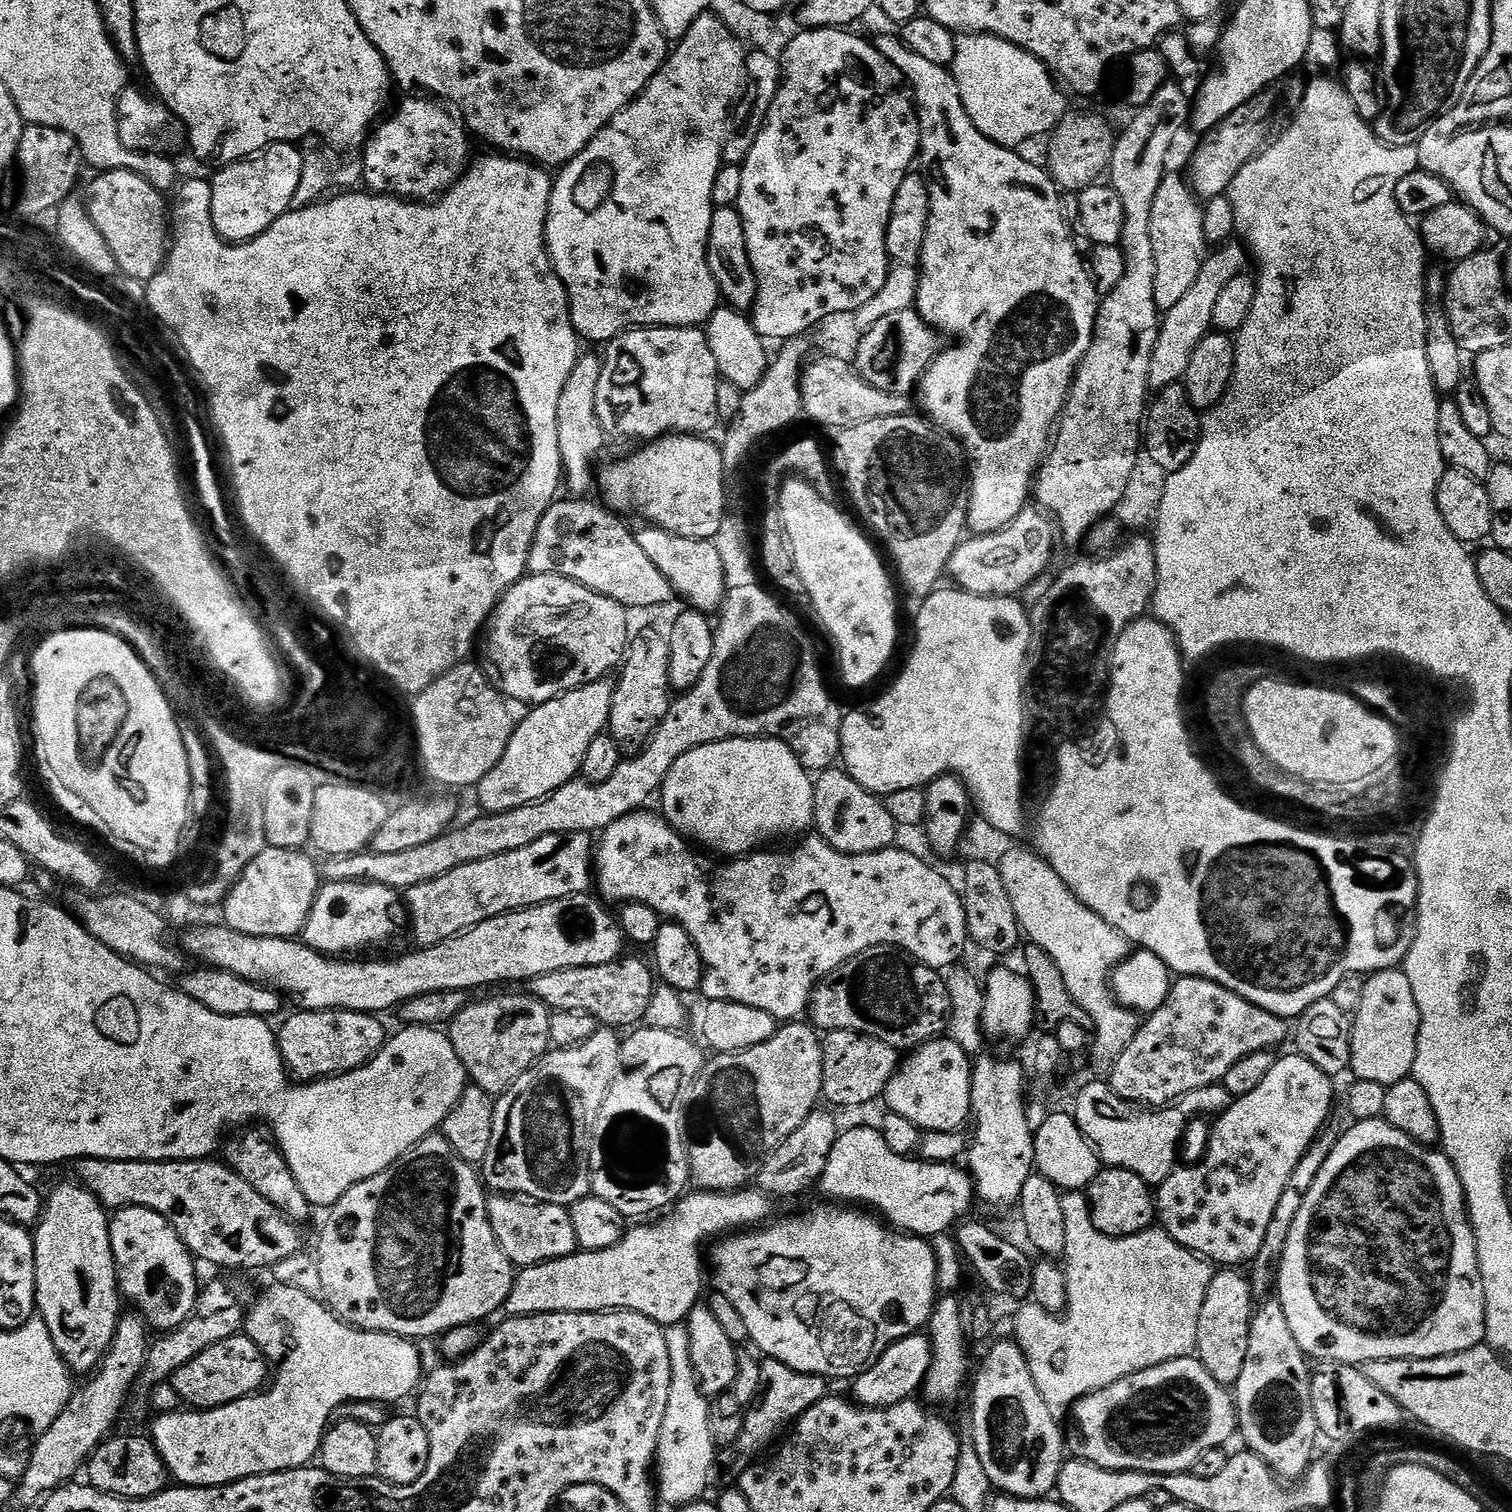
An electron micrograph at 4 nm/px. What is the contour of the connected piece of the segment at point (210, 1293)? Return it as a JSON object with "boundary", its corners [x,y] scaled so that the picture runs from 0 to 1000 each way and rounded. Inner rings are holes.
{"boundary":[[[140,847],[134,850],[132,858],[127,871],[120,877],[109,881],[105,885],[101,886],[98,892],[98,897],[95,905],[93,907],[92,915],[93,916],[103,917],[109,915],[126,898],[131,898],[134,893],[139,893],[142,888],[147,888],[147,885],[157,883],[163,876],[163,860],[159,858],[159,854],[151,847]]]}

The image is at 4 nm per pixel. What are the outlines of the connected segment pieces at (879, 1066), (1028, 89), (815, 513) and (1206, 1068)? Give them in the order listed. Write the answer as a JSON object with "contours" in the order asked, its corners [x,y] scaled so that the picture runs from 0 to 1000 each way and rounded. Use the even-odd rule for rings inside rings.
{"contours":[[[[549,683],[544,686],[545,692],[545,724],[546,728],[556,733],[569,733],[571,730],[581,728],[585,724],[589,713],[595,706],[596,696],[577,685],[571,685],[569,683]]],[[[638,22],[633,26],[631,41],[628,47],[632,51],[639,75],[647,83],[647,86],[658,95],[671,99],[675,94],[684,89],[694,89],[705,76],[704,71],[704,62],[700,58],[699,54],[690,42],[677,32],[663,26],[661,24],[653,22]]],[[[521,316],[519,318],[517,324],[517,341],[519,346],[520,352],[522,354],[523,360],[525,361],[524,369],[527,378],[530,382],[530,388],[534,396],[537,396],[537,402],[540,404],[541,409],[545,412],[546,417],[550,420],[550,423],[553,425],[553,437],[556,438],[556,447],[558,449],[558,452],[561,455],[571,455],[573,452],[577,452],[587,442],[587,438],[590,437],[590,433],[593,431],[593,392],[590,390],[590,384],[587,382],[587,378],[585,376],[585,373],[582,371],[581,366],[577,363],[577,360],[548,331],[548,329],[544,325],[542,325],[537,320],[534,320],[528,316]]],[[[781,646],[772,655],[771,663],[755,677],[753,684],[750,684],[750,689],[739,697],[739,702],[737,702],[734,710],[734,719],[737,724],[749,731],[759,731],[762,734],[771,733],[787,724],[787,721],[795,721],[795,718],[809,716],[821,700],[830,696],[846,694],[846,690],[851,685],[853,687],[853,677],[850,673],[843,672],[824,663],[806,649],[800,649],[794,646]]]]}

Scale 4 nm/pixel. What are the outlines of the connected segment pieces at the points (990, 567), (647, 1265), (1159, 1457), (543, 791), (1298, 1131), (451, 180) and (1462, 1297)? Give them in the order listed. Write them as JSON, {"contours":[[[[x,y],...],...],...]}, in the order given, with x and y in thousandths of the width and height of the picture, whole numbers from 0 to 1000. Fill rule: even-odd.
{"contours":[[[[679,335],[675,337],[674,340],[669,345],[668,345],[666,348],[665,348],[663,351],[660,351],[659,352],[655,352],[655,353],[652,353],[651,354],[649,354],[647,353],[644,354],[642,356],[638,356],[635,358],[634,361],[631,364],[631,366],[628,369],[628,372],[627,372],[626,380],[628,382],[630,381],[632,388],[641,392],[642,393],[647,393],[647,394],[671,394],[674,395],[675,394],[675,391],[677,389],[680,389],[683,386],[685,385],[685,383],[687,382],[688,380],[690,380],[690,378],[692,377],[693,375],[696,373],[696,364],[698,364],[698,360],[700,360],[700,352],[697,349],[697,345],[695,341],[694,341],[692,339],[689,338],[687,335],[685,335]]],[[[487,787],[486,788],[458,788],[453,790],[441,803],[436,805],[437,810],[426,808],[424,812],[416,812],[409,822],[403,827],[384,828],[371,833],[364,833],[347,839],[339,849],[339,855],[333,862],[333,867],[337,871],[353,870],[356,868],[407,868],[415,866],[421,868],[437,877],[452,876],[454,870],[460,865],[463,854],[467,849],[467,833],[463,831],[466,820],[473,821],[479,816],[503,811],[509,806],[511,794],[502,787]]],[[[782,897],[771,902],[747,909],[729,919],[712,926],[708,932],[709,942],[705,944],[705,955],[713,966],[740,974],[760,974],[771,976],[788,972],[790,967],[801,958],[810,958],[812,952],[818,949],[817,927],[812,917],[803,914],[803,911],[793,898]]],[[[400,448],[388,452],[387,455],[380,455],[371,460],[367,460],[364,464],[354,466],[352,471],[347,477],[342,478],[339,482],[339,487],[332,499],[332,501],[319,515],[317,518],[314,519],[313,524],[317,528],[321,538],[334,537],[340,536],[343,533],[353,532],[356,529],[360,529],[366,522],[374,520],[378,516],[384,513],[385,501],[388,501],[388,495],[393,488],[396,488],[401,482],[403,475],[403,467],[405,466],[405,458],[406,452],[404,449]]],[[[859,697],[847,698],[843,708],[829,722],[815,727],[808,738],[804,739],[802,752],[796,762],[796,768],[789,772],[779,771],[764,786],[766,810],[782,824],[804,837],[823,837],[833,827],[843,800],[851,788],[856,772],[867,759],[871,751],[879,743],[881,735],[882,712],[878,712],[869,702]]],[[[280,62],[271,63],[272,64],[266,67],[262,75],[254,83],[252,81],[240,96],[240,124],[247,128],[283,134],[293,130],[310,113],[311,90],[308,83],[301,76],[299,77],[290,65]]],[[[915,739],[900,741],[894,745],[895,746],[892,749],[887,748],[886,754],[863,790],[861,799],[853,812],[850,828],[848,829],[845,859],[851,869],[851,874],[853,874],[853,882],[856,882],[856,888],[858,888],[858,890],[866,900],[895,903],[901,903],[907,899],[945,899],[969,894],[982,888],[981,880],[984,864],[981,855],[981,846],[979,842],[976,817],[974,813],[974,808],[971,806],[968,785],[964,779],[963,772],[954,761],[939,757]]]]}

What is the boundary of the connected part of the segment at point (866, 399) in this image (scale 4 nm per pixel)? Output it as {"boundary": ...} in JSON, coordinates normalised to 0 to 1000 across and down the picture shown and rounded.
{"boundary":[[[546,234],[542,237],[543,238],[538,237],[532,240],[532,247],[529,248],[531,274],[535,275],[538,280],[543,280],[545,283],[550,283],[550,284],[555,284],[567,282],[578,276],[599,275],[604,272],[604,265],[601,263],[593,262],[591,259],[581,258],[581,255],[575,255],[575,253],[569,249],[565,240],[555,239],[554,237]]]}

